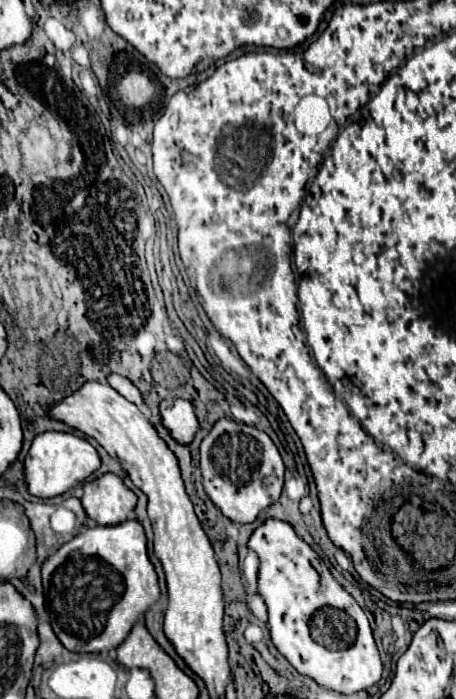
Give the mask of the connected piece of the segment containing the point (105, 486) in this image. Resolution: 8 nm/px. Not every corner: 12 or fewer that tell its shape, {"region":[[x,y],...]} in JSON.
{"region":[[117,474],[83,486],[83,508],[101,526],[129,518],[137,496]]}

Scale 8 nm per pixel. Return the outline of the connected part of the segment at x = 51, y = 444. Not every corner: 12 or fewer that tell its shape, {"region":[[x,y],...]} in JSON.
{"region":[[43,432],[25,458],[29,492],[59,496],[101,460],[85,438]]}

